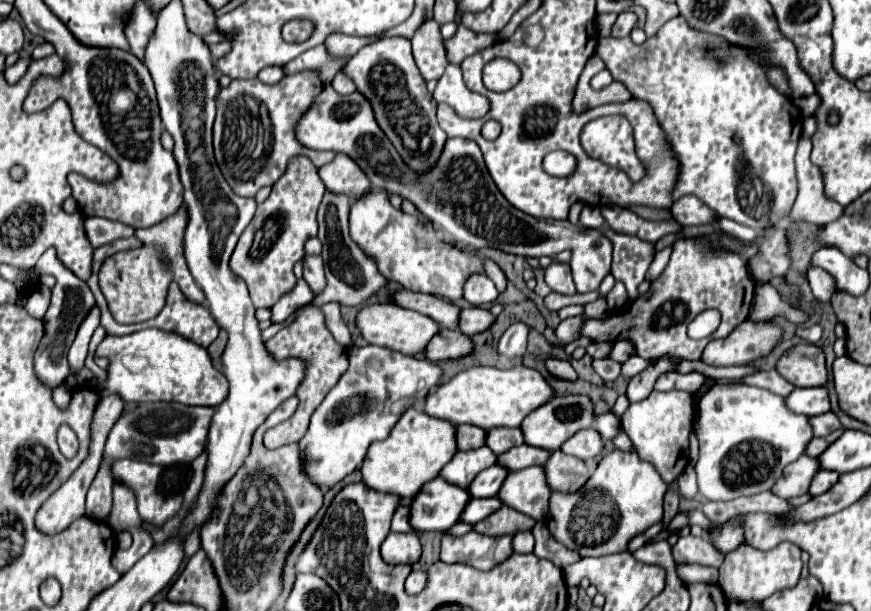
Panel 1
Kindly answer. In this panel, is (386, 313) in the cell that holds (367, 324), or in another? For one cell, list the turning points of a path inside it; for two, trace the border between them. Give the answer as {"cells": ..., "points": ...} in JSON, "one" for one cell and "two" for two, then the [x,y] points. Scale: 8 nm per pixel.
{"cells":"one","points":[[380,325]]}

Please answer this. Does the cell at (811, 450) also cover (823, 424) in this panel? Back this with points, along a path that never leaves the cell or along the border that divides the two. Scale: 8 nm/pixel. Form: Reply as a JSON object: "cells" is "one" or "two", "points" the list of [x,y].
{"cells":"two","points":[[814,437],[828,436],[831,432],[834,432],[838,429],[842,429]]}

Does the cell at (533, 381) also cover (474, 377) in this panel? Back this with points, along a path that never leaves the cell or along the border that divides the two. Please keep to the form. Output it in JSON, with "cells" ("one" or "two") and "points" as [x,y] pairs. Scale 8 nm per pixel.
{"cells":"one","points":[[526,388]]}

